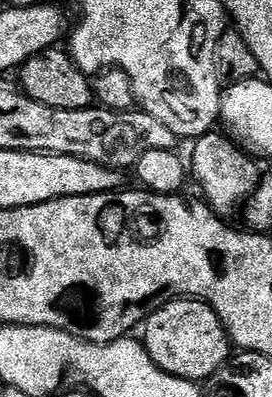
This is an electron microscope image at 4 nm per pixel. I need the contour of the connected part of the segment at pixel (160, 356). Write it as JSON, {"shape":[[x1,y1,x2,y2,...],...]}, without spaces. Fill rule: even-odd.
{"shape":[[175,297,163,302,146,316,141,331,140,338,155,365,164,369,164,373,172,373,181,379,205,381,215,375,232,355,232,344,222,322,201,299]]}

